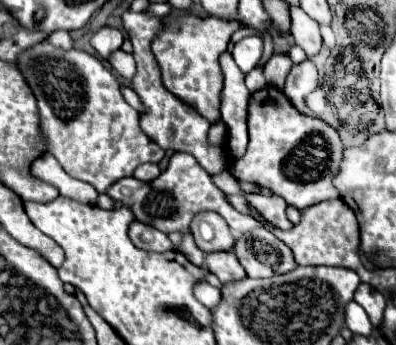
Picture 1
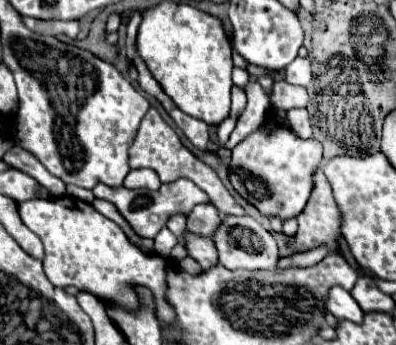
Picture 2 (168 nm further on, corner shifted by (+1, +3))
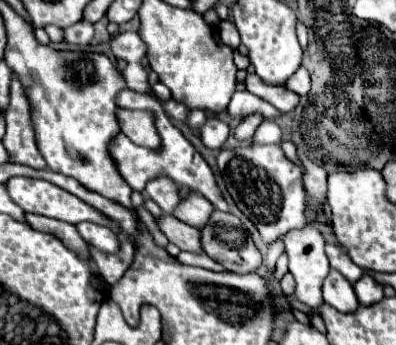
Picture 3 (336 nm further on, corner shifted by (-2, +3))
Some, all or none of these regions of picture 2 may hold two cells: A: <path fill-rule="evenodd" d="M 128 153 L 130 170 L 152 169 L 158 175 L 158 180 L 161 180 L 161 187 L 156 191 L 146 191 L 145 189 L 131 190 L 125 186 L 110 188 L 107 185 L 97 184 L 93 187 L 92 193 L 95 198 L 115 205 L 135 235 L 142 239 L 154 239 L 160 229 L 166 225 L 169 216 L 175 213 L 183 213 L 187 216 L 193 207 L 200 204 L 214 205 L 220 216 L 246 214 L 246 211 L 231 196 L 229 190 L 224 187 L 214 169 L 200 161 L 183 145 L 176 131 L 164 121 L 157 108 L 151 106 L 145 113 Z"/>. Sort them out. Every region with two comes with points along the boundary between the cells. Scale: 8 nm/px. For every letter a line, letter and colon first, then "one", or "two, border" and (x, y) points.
A: two, border (162, 184), (184, 177), (196, 184), (210, 202)

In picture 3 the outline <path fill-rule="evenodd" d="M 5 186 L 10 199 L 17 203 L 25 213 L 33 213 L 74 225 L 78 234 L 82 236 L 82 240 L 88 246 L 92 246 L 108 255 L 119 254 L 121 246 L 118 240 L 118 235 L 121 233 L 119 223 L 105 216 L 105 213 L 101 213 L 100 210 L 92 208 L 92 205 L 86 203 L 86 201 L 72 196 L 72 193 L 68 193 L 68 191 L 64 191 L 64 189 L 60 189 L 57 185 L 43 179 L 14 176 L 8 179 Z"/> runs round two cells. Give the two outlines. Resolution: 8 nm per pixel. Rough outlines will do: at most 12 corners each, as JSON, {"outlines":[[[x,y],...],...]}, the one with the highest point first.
{"outlines":[[[43,179],[5,186],[25,213],[74,226],[89,221],[121,233],[116,220]],[[89,221],[75,227],[88,246],[119,254],[118,235]]]}

